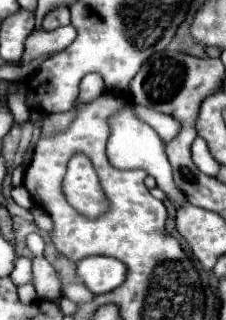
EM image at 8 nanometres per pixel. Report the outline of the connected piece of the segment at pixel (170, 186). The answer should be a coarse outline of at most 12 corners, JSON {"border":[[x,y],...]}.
{"border":[[124,106],[110,118],[106,154],[116,168],[146,170],[170,200],[164,142]]}

